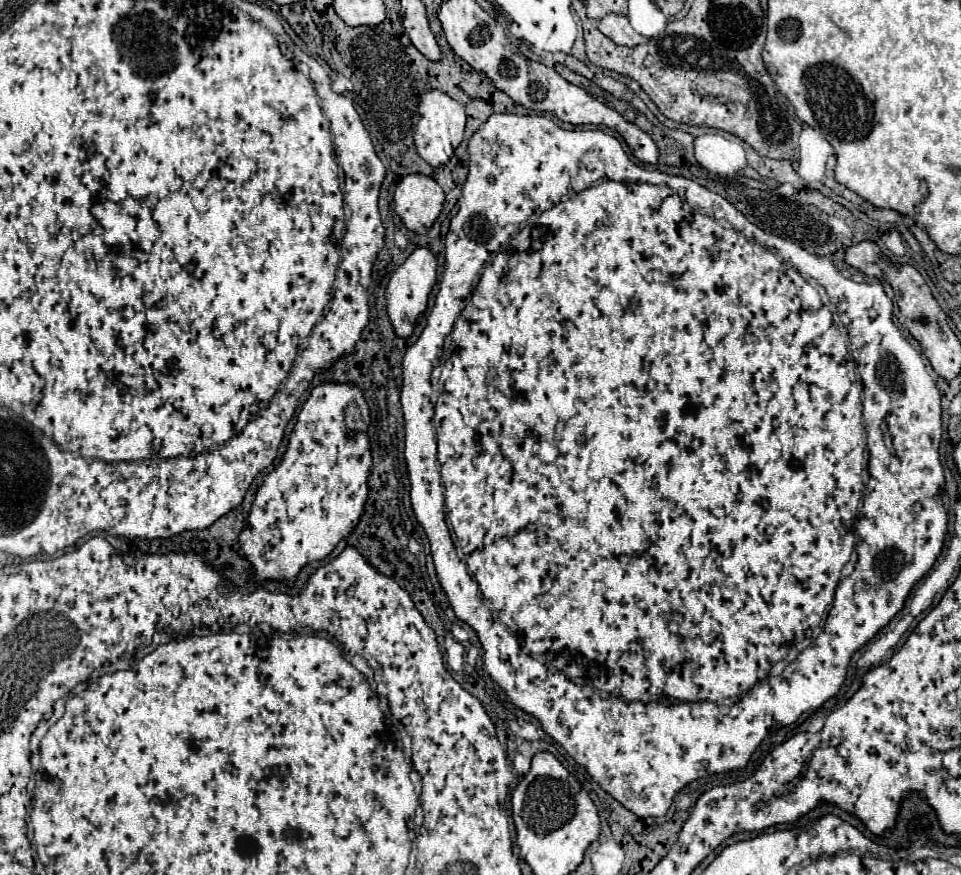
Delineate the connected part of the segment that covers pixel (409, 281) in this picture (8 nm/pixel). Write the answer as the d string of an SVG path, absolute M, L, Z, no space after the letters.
M427 247L415 249L407 261L391 275L389 285L387 285L387 313L391 319L391 325L399 337L409 337L415 329L417 319L425 313L427 303L429 303L429 293L433 285L437 283L437 259Z

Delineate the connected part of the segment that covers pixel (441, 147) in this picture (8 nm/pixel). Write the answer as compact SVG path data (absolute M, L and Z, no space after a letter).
M427 91L425 95L421 95L419 101L419 123L414 133L414 145L417 147L417 153L431 165L431 167L439 167L445 165L453 151L459 147L459 143L463 141L463 131L465 131L465 109L461 107L461 103L457 103L455 99L451 99L447 93L443 91Z

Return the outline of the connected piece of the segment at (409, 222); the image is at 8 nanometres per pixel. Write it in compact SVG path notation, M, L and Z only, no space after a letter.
M413 173L399 181L395 189L395 213L403 225L415 233L427 233L441 213L445 193L433 177Z

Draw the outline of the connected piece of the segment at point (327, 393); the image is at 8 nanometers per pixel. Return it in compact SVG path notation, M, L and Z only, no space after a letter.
M321 383L319 387L315 387L309 395L309 399L305 401L299 417L297 417L297 423L295 423L295 429L291 433L291 439L289 439L289 447L279 463L279 467L275 471L271 471L269 475L265 475L261 487L257 489L257 495L255 495L255 501L251 505L251 513L249 513L249 521L247 521L247 527L239 533L239 555L243 559L247 559L255 573L253 573L253 579L251 581L285 581L289 587L295 585L297 581L297 575L299 571L313 563L313 561L321 561L325 559L341 539L349 537L353 533L353 529L357 527L357 523L361 521L363 513L365 513L365 503L367 503L367 495L369 495L369 485L367 485L367 479L369 479L369 473L373 469L373 457L371 457L371 443L369 443L369 435L367 435L367 429L369 429L369 423L371 423L371 417L369 417L369 407L365 403L365 397L363 397L363 391L355 385L355 383Z

